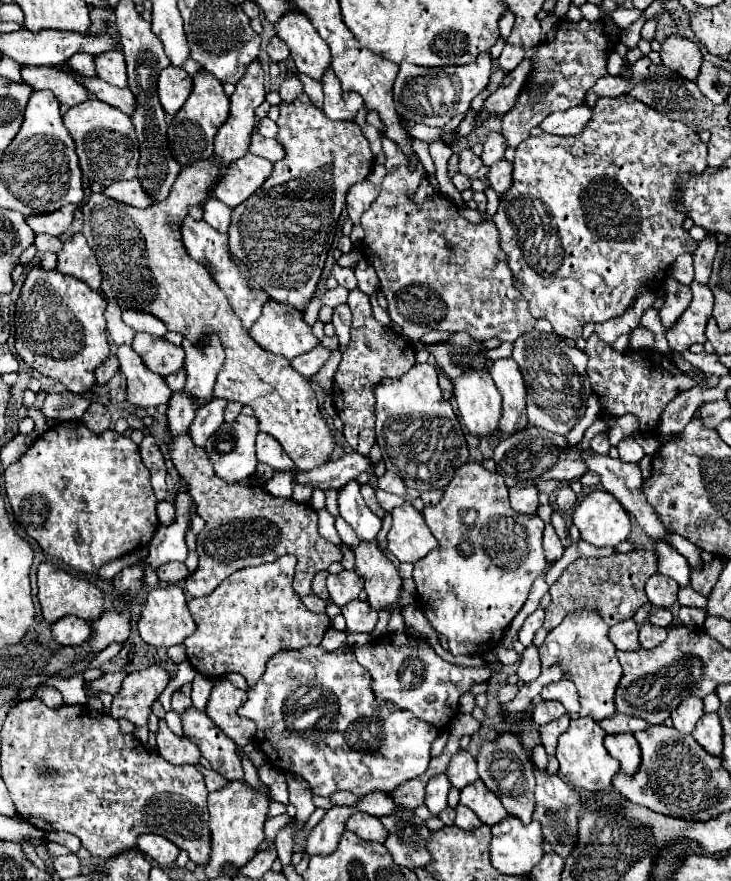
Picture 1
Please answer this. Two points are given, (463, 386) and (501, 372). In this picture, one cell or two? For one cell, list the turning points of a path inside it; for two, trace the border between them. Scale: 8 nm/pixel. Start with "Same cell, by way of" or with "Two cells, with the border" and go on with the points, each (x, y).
Two cells, with the border (488, 367), (492, 379), (494, 380), (496, 387), (500, 390), (502, 396), (502, 416), (500, 417), (500, 422), (498, 423), (498, 430)

